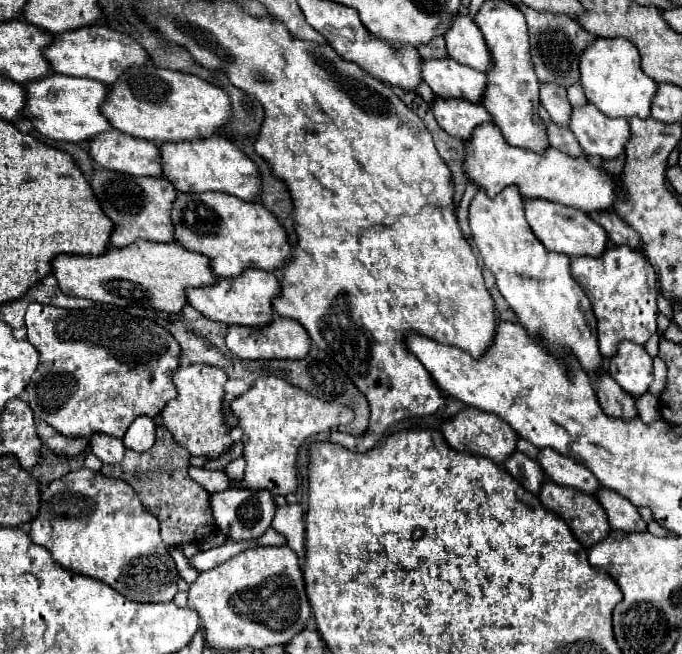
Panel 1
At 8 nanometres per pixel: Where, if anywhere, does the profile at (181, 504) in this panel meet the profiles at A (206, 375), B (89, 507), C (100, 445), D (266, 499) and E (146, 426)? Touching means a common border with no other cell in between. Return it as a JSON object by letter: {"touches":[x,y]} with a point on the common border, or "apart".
{"A":{"touches":[179,444]},"B":{"touches":[148,511]},"C":{"touches":[119,462]},"D":{"touches":[212,512]},"E":{"touches":[133,450]}}

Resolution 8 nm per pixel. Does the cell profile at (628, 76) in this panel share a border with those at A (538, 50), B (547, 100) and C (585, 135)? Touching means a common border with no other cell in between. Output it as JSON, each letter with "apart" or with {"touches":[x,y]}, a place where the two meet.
{"A":{"touches":[580,59]},"B":"apart","C":{"touches":[606,114]}}

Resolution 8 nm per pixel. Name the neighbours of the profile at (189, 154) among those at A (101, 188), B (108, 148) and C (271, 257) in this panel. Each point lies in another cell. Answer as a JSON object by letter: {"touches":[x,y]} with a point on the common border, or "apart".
{"A":{"touches":[171,182]},"B":{"touches":[161,161]},"C":{"touches":[218,192]}}

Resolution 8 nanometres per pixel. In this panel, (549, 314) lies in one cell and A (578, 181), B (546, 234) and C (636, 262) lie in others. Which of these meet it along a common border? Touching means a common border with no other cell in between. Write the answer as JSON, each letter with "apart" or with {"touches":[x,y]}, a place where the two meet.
{"A":{"touches":[502,190]},"B":{"touches":[538,238]},"C":{"touches":[591,309]}}

